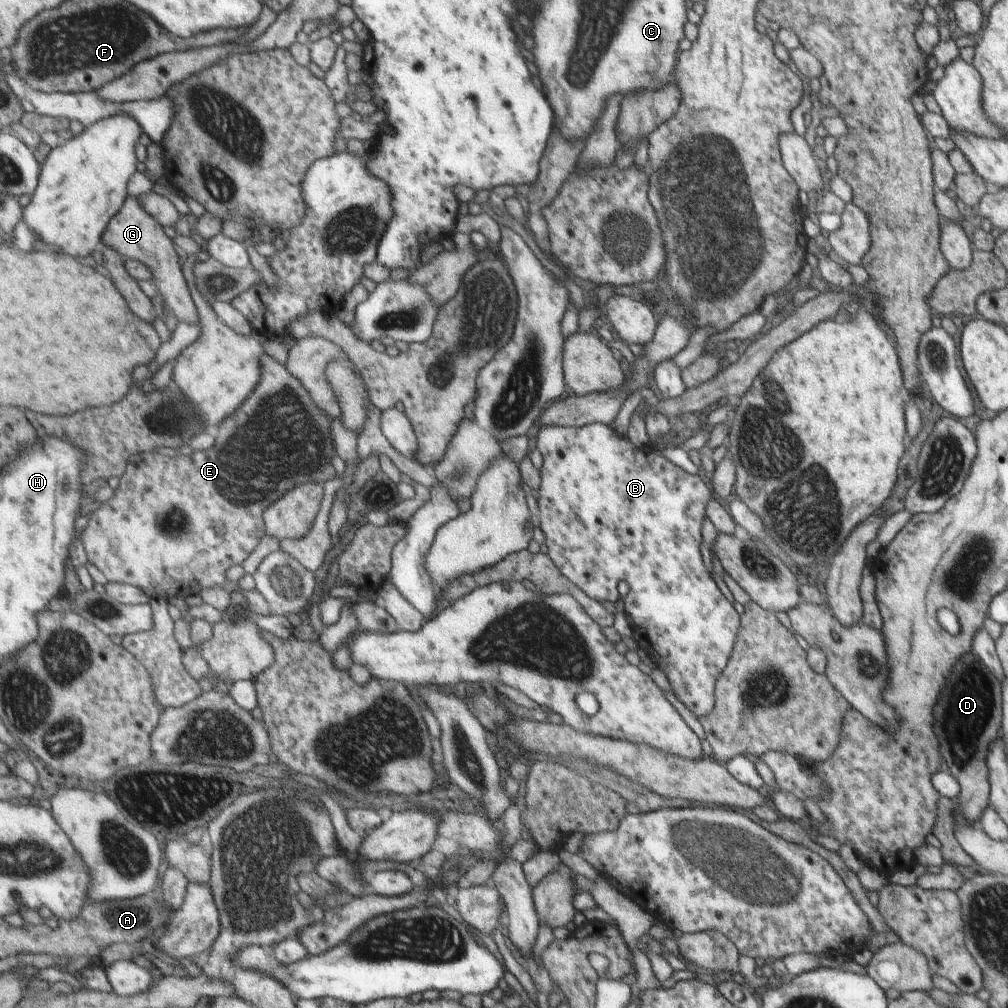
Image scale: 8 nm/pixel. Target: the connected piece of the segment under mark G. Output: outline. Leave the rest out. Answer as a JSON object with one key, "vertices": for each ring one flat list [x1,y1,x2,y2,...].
{"vertices":[[128,195,122,209,110,222,102,240,107,247,116,250,123,258,145,263,150,268,154,274,152,284,157,288,159,299,166,304,166,315,181,323,199,323,199,312,193,302,187,280,181,272,182,264,174,242,163,232,163,227,155,218,143,208,138,197]]}

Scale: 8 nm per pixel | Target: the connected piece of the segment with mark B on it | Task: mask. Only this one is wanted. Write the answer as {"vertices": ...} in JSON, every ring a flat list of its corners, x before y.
{"vertices":[[589,423,582,427,539,427,537,432,533,433,531,438,531,446,535,446,542,458,541,467,538,469,540,484,537,490,537,510,539,511,539,528,545,536,544,544,547,547,547,555,554,562,557,570,569,582,575,584,577,588,581,588,583,593,598,602,611,602,615,604,619,600,617,593,617,583,625,582,628,586,628,592,621,598,623,611,631,618,632,639,639,649,643,649,651,658,655,666,658,667,669,680,671,690,675,698,696,719,710,715,714,706,714,687,718,681,719,674,725,669,728,657,732,652,732,647,737,635,737,626,741,625,741,620,737,620,737,612,733,610,733,606,723,598,723,594,719,592,719,588,715,586,715,582,711,580,709,572,705,570,703,562,701,562,701,554,699,554,699,528,701,528,701,518,703,518,703,510,706,510,705,504,709,501,709,490,707,486,697,478,697,476,689,476,687,472,673,466,669,460,665,460,661,454,657,452,643,452,637,450,634,444,629,440,617,436,615,432,609,432,607,425,603,423]]}

